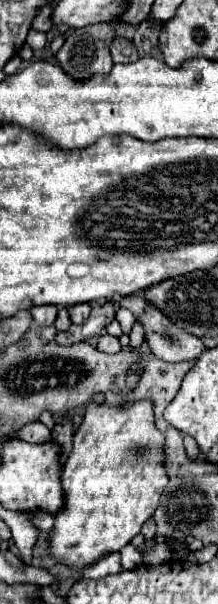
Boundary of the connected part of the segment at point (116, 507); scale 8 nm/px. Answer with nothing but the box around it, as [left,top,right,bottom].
[49,399,169,571]

